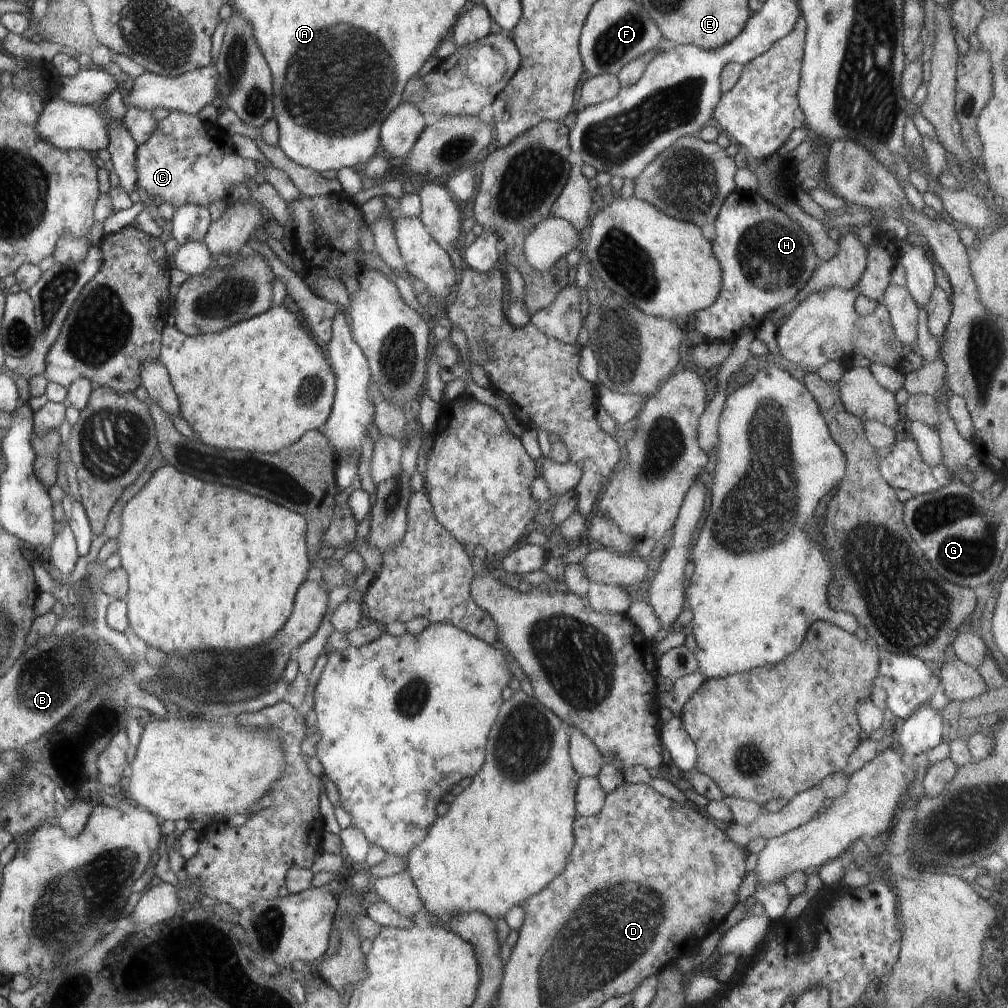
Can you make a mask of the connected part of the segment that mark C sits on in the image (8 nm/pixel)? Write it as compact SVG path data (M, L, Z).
M172 111L166 118L160 120L156 131L137 146L137 178L140 189L146 191L153 202L167 201L174 208L185 203L205 205L226 198L227 188L232 184L247 184L246 180L262 170L262 165L252 160L241 158L236 152L231 135L217 123L200 120L198 115L188 115L181 111Z

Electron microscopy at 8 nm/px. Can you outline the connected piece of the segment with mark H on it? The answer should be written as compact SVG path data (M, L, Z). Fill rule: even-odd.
M733 191L722 204L714 222L715 238L711 250L721 271L719 296L711 307L695 314L696 334L706 343L736 343L745 331L756 334L762 322L778 308L784 307L806 286L820 261L810 236L791 220L774 202L755 191Z

